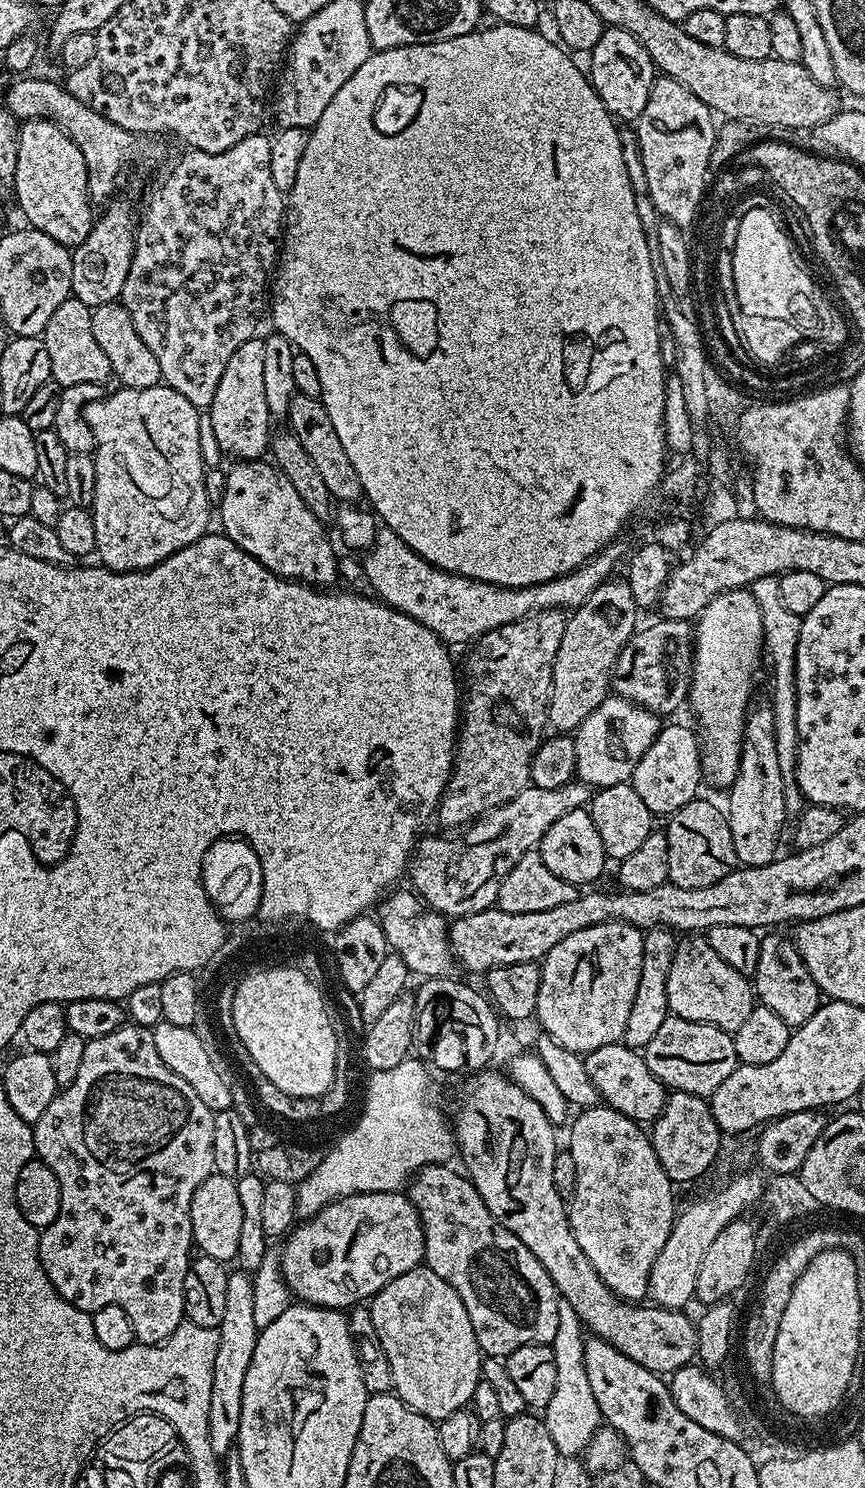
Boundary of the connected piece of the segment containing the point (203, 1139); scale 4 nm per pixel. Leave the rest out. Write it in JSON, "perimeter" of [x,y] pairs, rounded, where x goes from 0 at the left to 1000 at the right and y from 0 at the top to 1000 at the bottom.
{"perimeter":[[[148,687],[136,692],[132,692],[127,695],[123,695],[112,699],[101,700],[101,701],[96,702],[95,715],[91,717],[90,723],[86,724],[82,729],[71,731],[68,733],[66,733],[65,737],[58,741],[58,743],[53,743],[53,747],[50,747],[49,751],[44,751],[44,754],[37,756],[37,770],[45,780],[53,784],[58,784],[58,786],[62,786],[62,792],[67,792],[67,797],[72,802],[67,819],[62,819],[60,823],[46,828],[46,847],[53,853],[53,859],[58,859],[62,867],[67,867],[67,870],[72,872],[74,875],[76,876],[84,876],[91,882],[105,883],[118,880],[118,878],[127,878],[128,876],[132,878],[141,878],[141,880],[146,880],[146,883],[150,886],[150,891],[155,891],[157,899],[161,903],[186,904],[191,901],[195,901],[201,897],[201,894],[206,894],[206,891],[214,889],[215,887],[213,883],[213,862],[215,862],[215,853],[220,849],[220,845],[224,841],[222,825],[220,824],[220,808],[224,805],[224,800],[229,800],[229,797],[234,797],[234,794],[238,794],[238,792],[246,790],[250,784],[247,781],[247,748],[229,739],[229,735],[224,735],[224,732],[222,732],[213,725],[206,724],[206,722],[201,722],[201,719],[197,719],[197,716],[192,716],[192,714],[187,714],[187,711],[183,711],[183,705],[178,703],[178,695],[176,694],[176,692],[162,691],[157,688]]]}

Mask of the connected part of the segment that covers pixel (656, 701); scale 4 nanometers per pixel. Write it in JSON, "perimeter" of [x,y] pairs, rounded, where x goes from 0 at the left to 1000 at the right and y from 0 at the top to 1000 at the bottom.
{"perimeter":[[[763,415],[760,417],[736,423],[719,434],[710,445],[706,464],[768,483],[794,471],[802,443],[802,422],[793,417]]]}

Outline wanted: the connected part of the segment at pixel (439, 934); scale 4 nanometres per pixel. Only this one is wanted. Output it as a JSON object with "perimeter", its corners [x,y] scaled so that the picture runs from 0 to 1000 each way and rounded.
{"perimeter":[[[450,599],[437,608],[437,620],[446,628],[450,638],[469,647],[473,654],[481,655],[482,653],[486,657],[517,657],[523,648],[525,651],[523,636],[518,633],[519,619],[494,610],[480,599],[458,599]]]}

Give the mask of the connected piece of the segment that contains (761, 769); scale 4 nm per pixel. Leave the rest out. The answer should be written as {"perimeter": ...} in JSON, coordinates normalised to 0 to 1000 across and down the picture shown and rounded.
{"perimeter":[[[871,475],[860,483],[860,496],[855,501],[855,514],[846,529],[840,530],[842,540],[839,548],[844,555],[844,563],[849,563],[849,574],[857,581],[871,583],[889,581],[898,577],[902,570],[902,561],[906,559],[906,550],[912,550],[913,546],[909,543],[906,531],[909,524],[899,515],[898,502],[896,501],[895,480],[891,475]]]}

